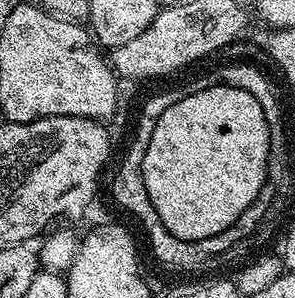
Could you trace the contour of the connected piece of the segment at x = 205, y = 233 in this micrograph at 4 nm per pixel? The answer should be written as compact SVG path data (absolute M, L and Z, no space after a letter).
M223 84L215 85L204 86L201 90L194 91L193 94L185 93L182 100L170 104L170 108L166 108L166 112L162 112L162 116L158 116L158 120L154 124L154 132L150 132L150 145L146 148L146 156L142 156L142 180L146 184L150 204L154 204L154 212L158 212L158 220L162 220L165 228L184 241L206 240L210 236L218 236L218 232L230 228L230 224L234 224L234 220L238 220L238 216L242 216L242 212L246 212L246 208L250 208L250 204L258 196L258 192L266 184L268 178L270 132L266 124L266 112L262 112L262 104L258 104L258 100L254 100L254 96L250 96L250 92L246 92L242 88Z

